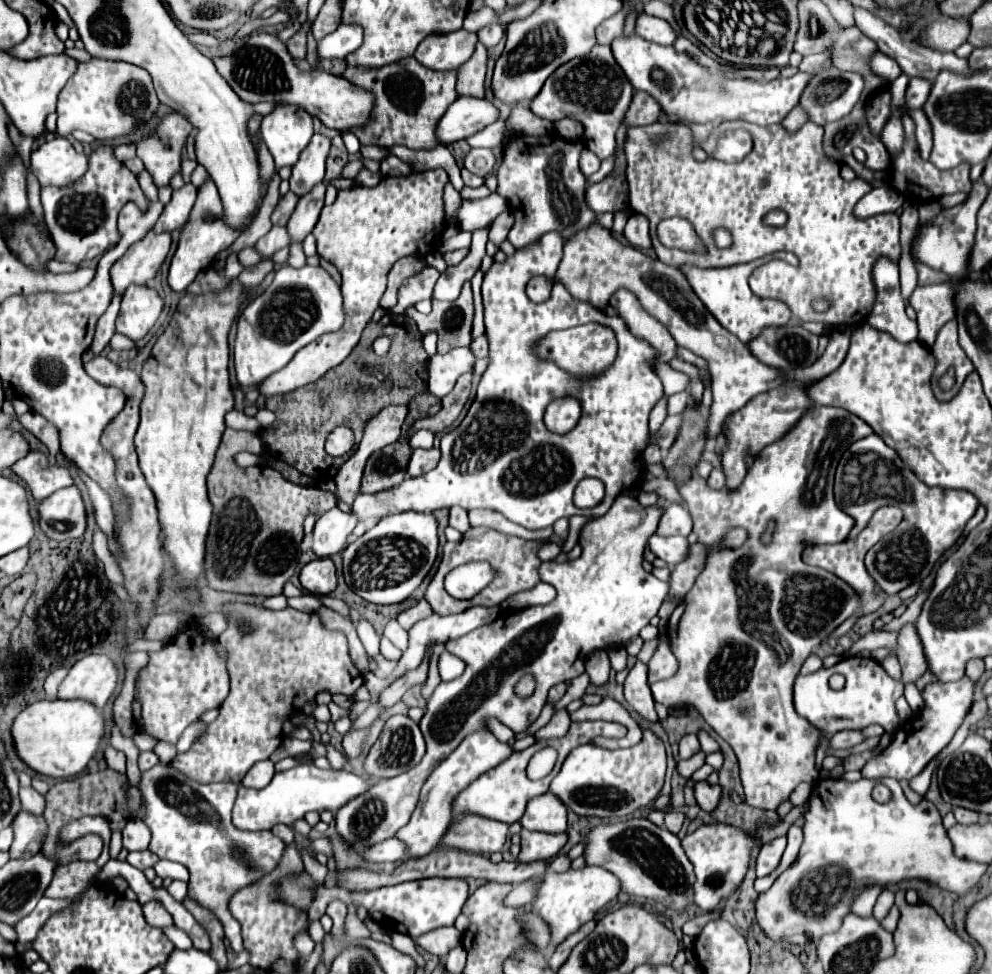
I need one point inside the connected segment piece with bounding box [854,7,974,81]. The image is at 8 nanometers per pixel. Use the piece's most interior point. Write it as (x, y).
(916, 61)

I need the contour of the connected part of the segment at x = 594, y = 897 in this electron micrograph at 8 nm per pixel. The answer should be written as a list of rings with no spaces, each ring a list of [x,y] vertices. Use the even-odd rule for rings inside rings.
[[[586,865],[582,869],[568,869],[564,873],[546,873],[542,885],[538,889],[538,897],[534,901],[534,911],[542,915],[552,927],[552,945],[562,943],[570,933],[578,931],[586,921],[594,919],[594,915],[616,895],[620,893],[618,877],[608,869]]]

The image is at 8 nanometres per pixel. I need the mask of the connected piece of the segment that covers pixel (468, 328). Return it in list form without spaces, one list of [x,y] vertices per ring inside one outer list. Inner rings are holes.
[[[466,281],[460,297],[452,303],[432,299],[430,315],[422,315],[414,307],[408,309],[406,315],[416,321],[422,335],[428,333],[430,329],[438,333],[438,353],[440,355],[448,353],[454,347],[470,345],[474,316],[471,282]]]

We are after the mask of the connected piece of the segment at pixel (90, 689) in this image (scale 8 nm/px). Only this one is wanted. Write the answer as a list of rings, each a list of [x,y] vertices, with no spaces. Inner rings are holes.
[[[106,655],[80,659],[58,687],[58,699],[84,699],[102,709],[118,685],[118,671]]]

